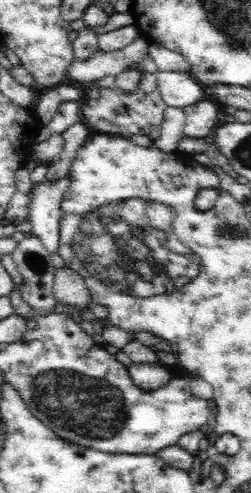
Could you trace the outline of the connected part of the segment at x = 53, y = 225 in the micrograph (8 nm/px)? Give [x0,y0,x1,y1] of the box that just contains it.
[27,177,69,252]

